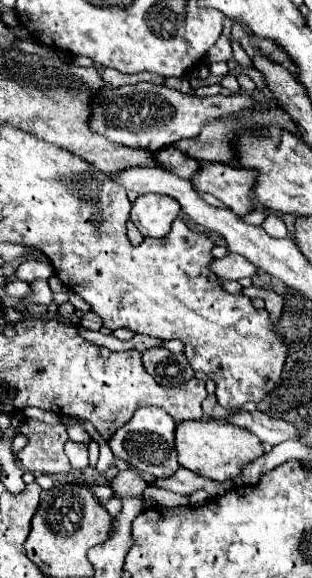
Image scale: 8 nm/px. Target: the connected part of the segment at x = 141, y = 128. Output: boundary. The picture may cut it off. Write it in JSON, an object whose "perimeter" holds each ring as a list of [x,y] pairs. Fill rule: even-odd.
{"perimeter":[[[136,83],[124,87],[104,87],[94,95],[92,103],[92,129],[102,133],[114,143],[132,149],[148,149],[152,153],[176,145],[182,139],[192,139],[200,135],[200,129],[220,117],[236,115],[254,107],[254,97],[240,95],[214,95],[214,97],[196,97],[174,91],[166,85],[154,83]]]}

